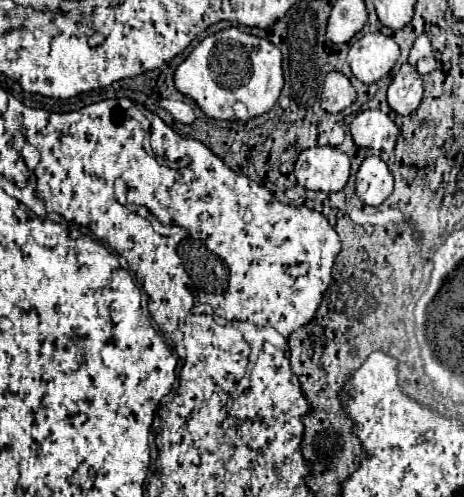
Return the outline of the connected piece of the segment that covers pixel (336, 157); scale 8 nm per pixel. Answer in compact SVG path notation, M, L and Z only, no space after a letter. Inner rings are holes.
M331 145L311 147L297 157L293 173L305 189L337 193L349 179L349 157Z

